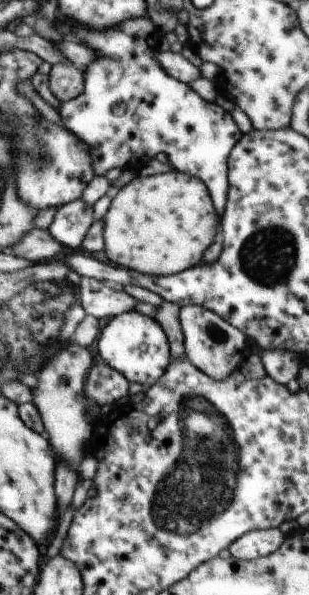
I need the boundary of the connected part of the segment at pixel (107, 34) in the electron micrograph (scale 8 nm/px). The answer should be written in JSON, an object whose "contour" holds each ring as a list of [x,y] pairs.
{"contour":[[[57,17],[55,27],[63,38],[83,43],[95,51],[97,59],[84,70],[83,93],[71,101],[61,102],[59,115],[63,126],[75,133],[91,153],[93,172],[104,176],[109,170],[126,168],[139,173],[158,153],[165,153],[174,170],[187,173],[203,181],[209,191],[217,217],[223,220],[228,197],[228,158],[233,147],[243,137],[243,132],[233,120],[232,115],[216,103],[204,101],[188,84],[170,77],[161,69],[157,52],[162,35],[146,17],[127,19],[115,27],[97,31],[87,25],[75,23],[71,19],[63,21]]]}

